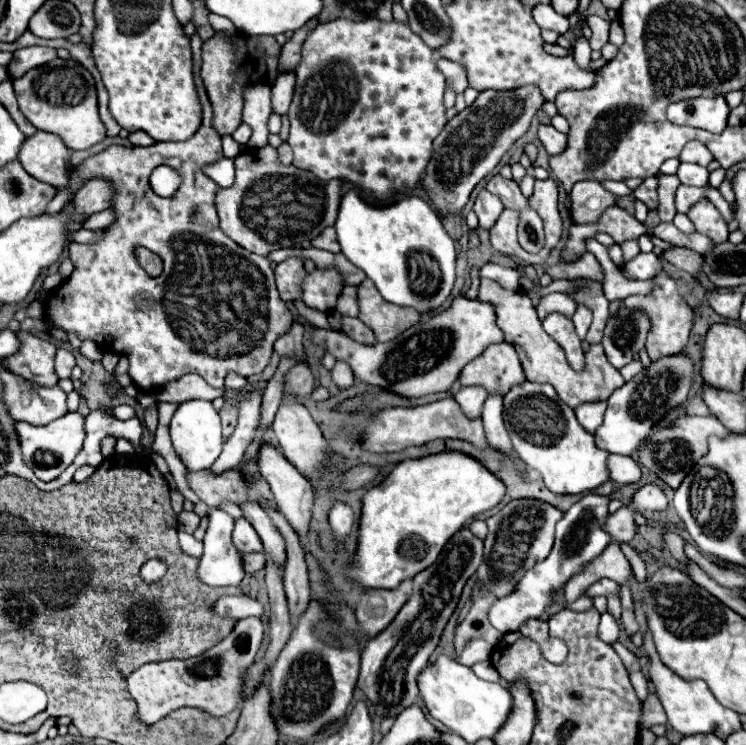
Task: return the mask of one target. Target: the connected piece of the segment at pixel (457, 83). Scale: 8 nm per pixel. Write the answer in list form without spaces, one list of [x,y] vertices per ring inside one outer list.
[[[442,58],[442,60],[438,60],[438,68],[446,76],[446,86],[450,90],[454,90],[456,94],[466,90],[468,80],[466,80],[466,72],[464,72],[464,68],[460,68],[460,64],[454,64],[454,62]]]

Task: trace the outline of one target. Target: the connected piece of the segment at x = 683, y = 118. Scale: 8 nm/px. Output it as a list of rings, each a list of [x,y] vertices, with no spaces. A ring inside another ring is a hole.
[[[724,96],[716,98],[690,98],[668,106],[668,120],[678,126],[694,126],[708,132],[722,132],[726,128],[728,104]]]

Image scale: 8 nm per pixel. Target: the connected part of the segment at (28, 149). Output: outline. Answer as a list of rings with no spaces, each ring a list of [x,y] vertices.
[[[38,130],[30,136],[18,154],[24,170],[40,182],[46,182],[54,188],[64,188],[70,182],[70,152],[66,144],[62,144],[60,136]]]

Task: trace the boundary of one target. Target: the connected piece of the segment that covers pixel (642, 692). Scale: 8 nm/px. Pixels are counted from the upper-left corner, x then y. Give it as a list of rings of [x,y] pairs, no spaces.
[[[634,670],[634,672],[630,672],[630,682],[632,682],[638,698],[644,700],[648,694],[648,678],[640,670]]]

